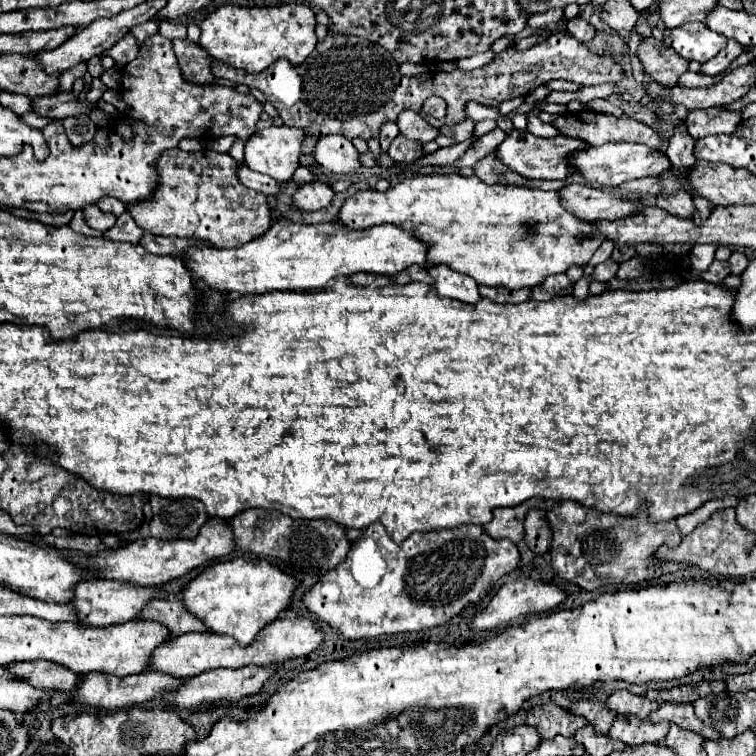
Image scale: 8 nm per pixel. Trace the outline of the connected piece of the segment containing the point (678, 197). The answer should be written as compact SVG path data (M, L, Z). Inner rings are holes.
M677 191L675 195L655 195L657 207L683 217L683 219L691 219L693 213L693 199L689 197L687 191Z

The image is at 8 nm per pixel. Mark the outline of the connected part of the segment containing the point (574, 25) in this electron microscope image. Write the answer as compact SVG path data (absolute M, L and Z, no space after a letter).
M573 17L567 23L567 33L571 33L577 41L587 43L587 41L591 41L595 37L595 27L591 23L587 23L585 19L581 19L581 17Z

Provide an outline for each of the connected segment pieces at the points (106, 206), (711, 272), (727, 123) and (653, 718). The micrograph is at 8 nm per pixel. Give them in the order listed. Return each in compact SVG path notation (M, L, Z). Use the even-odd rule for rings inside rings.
M103 197L103 199L99 199L99 203L97 203L97 205L101 207L101 211L105 211L105 213L113 213L115 217L119 217L121 213L125 213L125 205L123 205L119 199Z
M715 259L715 261L711 263L711 267L701 273L701 279L711 281L711 283L723 283L723 279L729 277L729 275L731 275L729 263L727 263L727 261L717 261L717 259Z
M725 107L705 109L705 111L691 111L685 119L687 129L693 139L701 139L705 135L731 135L737 125L741 123L741 113L729 111Z
M661 703L661 707L649 715L649 721L651 723L669 721L669 723L675 723L679 727L685 727L685 729L691 729L697 733L701 733L701 729L703 729L703 723L693 713L691 703Z

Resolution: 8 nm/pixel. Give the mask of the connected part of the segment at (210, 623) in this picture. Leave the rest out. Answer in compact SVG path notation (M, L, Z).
M237 555L231 561L219 561L205 569L183 587L183 597L187 609L195 613L209 627L209 631L231 635L241 645L251 645L255 635L293 603L293 595L299 585L299 579L287 575L267 559Z

